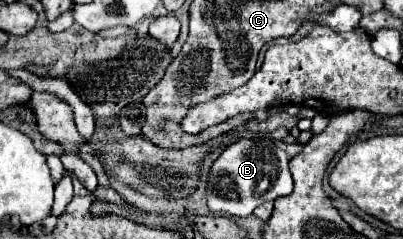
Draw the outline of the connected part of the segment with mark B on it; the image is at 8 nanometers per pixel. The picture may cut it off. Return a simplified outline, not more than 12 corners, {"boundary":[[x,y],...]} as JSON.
{"boundary":[[239,140],[211,166],[207,206],[249,216],[293,192],[287,152]]}

